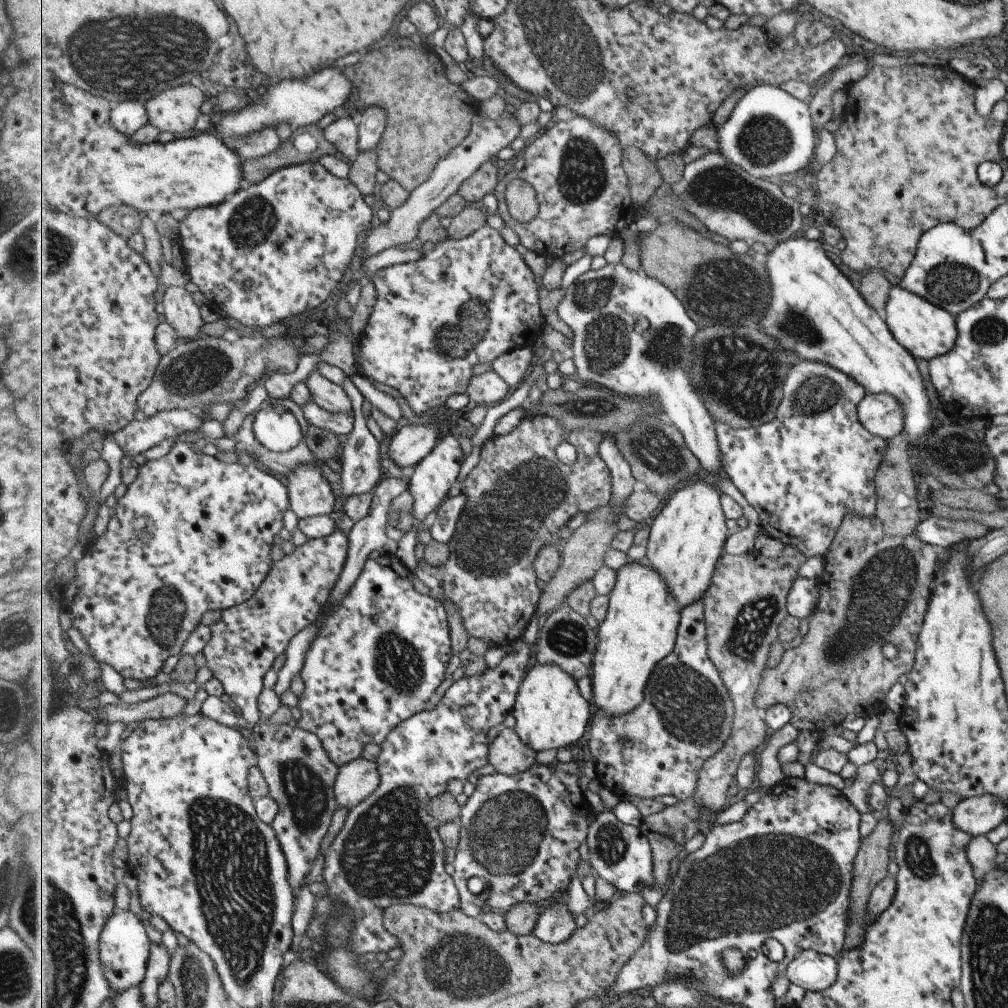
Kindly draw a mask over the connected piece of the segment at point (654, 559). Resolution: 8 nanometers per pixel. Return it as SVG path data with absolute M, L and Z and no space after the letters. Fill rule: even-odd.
M701 479L686 483L666 497L663 507L651 521L647 559L665 578L681 610L701 603L714 583L717 562L721 554L725 554L725 542L731 535L727 532L725 513L719 490Z

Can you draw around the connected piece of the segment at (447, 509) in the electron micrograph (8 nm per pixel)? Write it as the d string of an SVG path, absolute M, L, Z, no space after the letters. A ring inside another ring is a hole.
M461 491L457 496L445 501L430 520L432 538L449 545L458 531L459 521L466 508L467 492Z

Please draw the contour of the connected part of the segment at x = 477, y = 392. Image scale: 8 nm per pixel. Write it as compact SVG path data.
M491 369L482 375L474 376L466 394L473 402L488 406L505 400L511 387L502 376L497 374L497 371Z

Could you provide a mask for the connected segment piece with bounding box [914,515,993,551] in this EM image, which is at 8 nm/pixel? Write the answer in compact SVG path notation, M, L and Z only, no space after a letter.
M929 515L919 521L914 535L925 544L936 546L940 551L953 544L983 538L993 528L971 520L954 520Z

